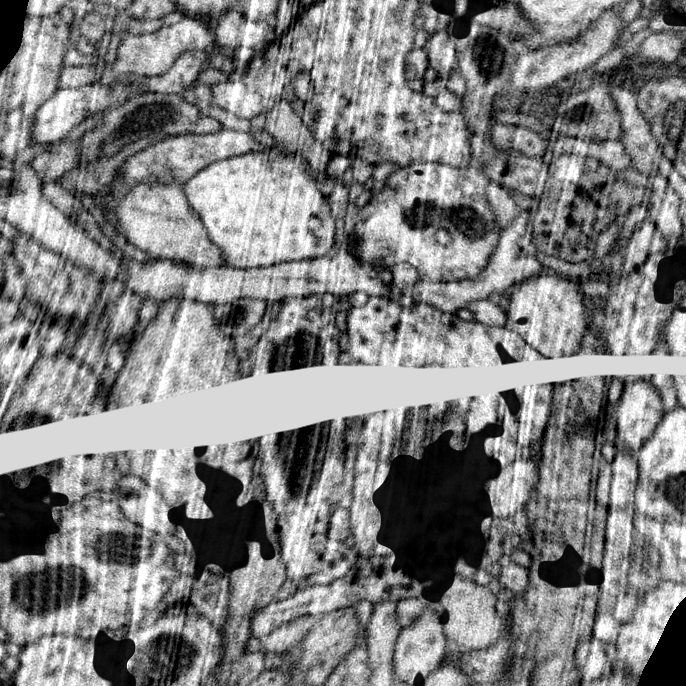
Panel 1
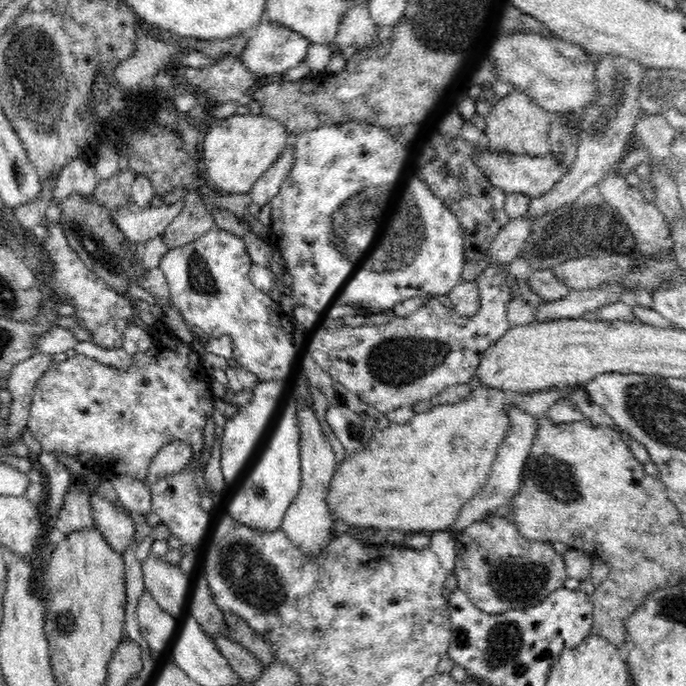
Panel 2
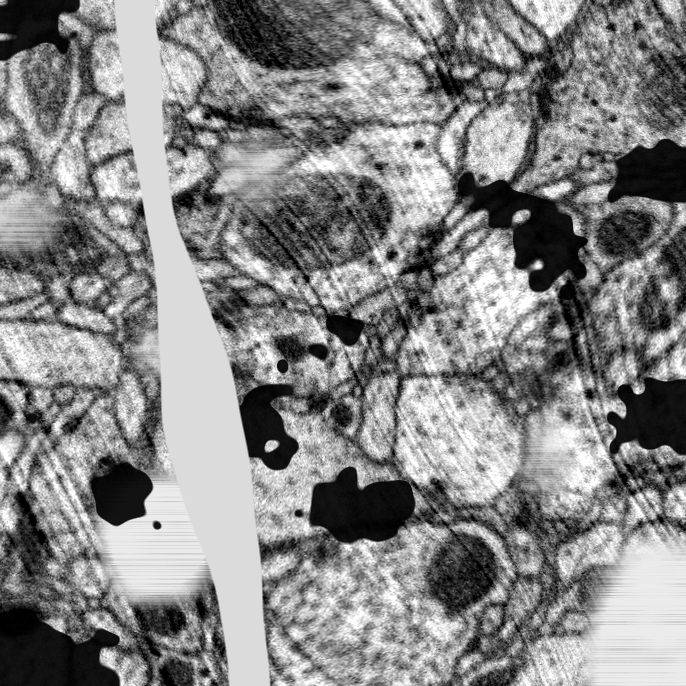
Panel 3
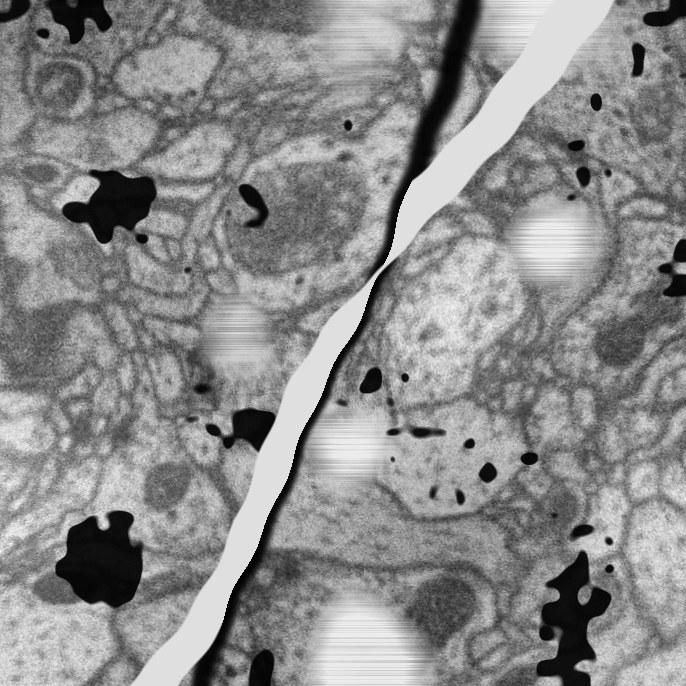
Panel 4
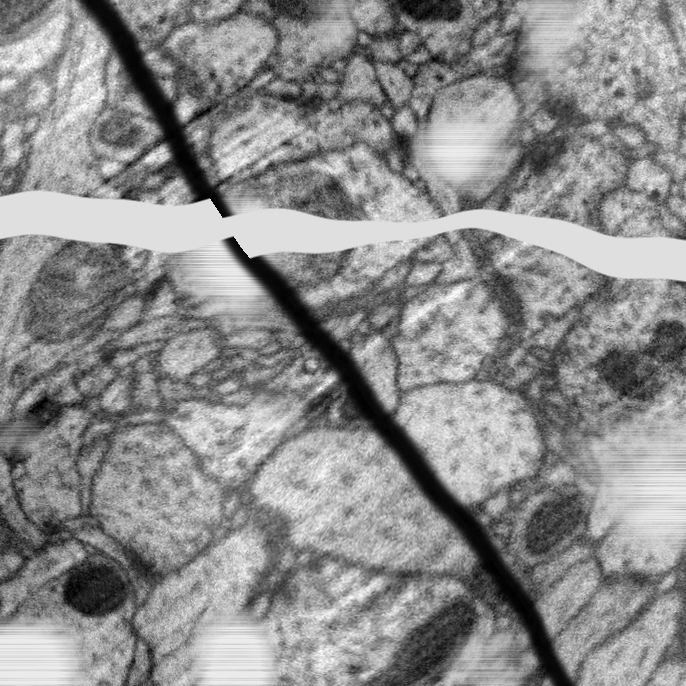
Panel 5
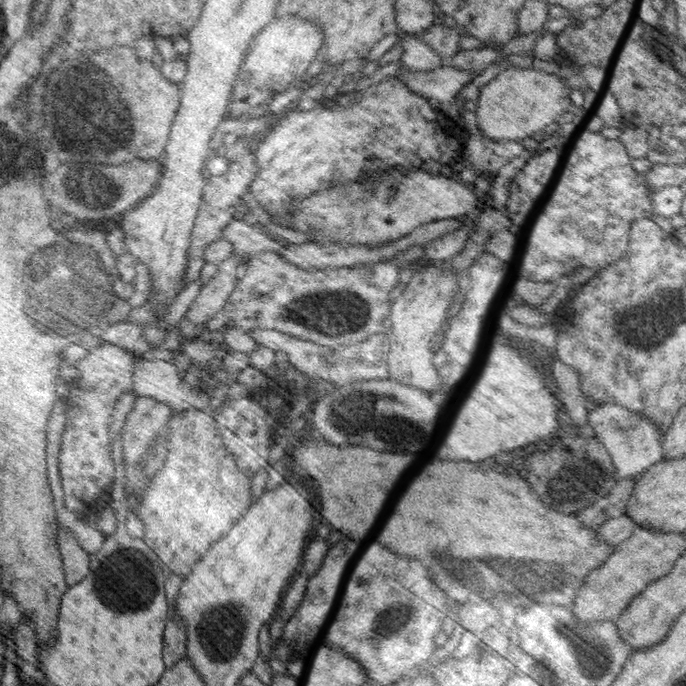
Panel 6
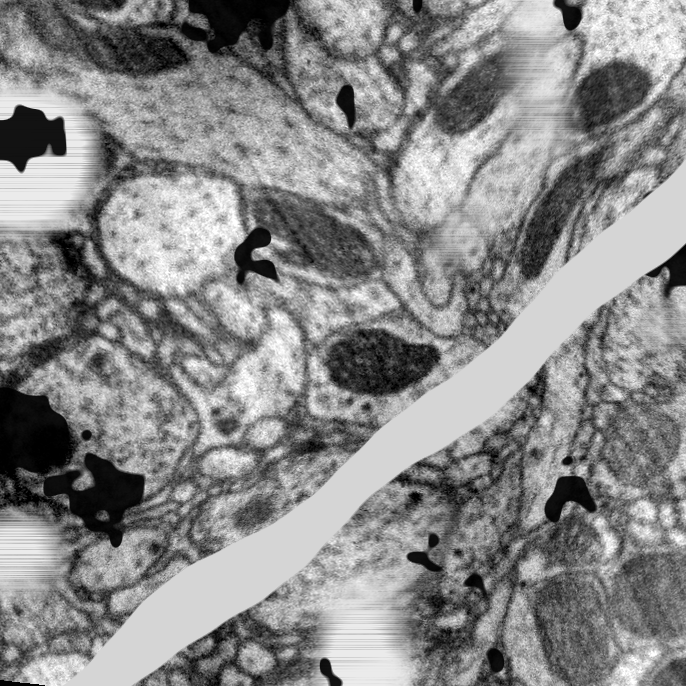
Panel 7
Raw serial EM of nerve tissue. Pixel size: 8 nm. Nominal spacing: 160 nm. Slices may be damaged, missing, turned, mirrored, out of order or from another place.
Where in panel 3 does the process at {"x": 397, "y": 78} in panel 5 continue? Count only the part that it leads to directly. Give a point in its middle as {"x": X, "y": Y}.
{"x": 453, "y": 133}

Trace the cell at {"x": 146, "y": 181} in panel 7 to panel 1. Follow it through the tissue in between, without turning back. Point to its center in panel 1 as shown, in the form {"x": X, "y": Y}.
{"x": 260, "y": 207}

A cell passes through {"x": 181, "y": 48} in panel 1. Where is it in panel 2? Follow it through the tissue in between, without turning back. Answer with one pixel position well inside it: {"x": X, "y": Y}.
{"x": 159, "y": 630}

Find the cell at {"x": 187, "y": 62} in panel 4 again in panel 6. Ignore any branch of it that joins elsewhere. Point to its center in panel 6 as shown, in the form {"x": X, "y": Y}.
{"x": 284, "y": 51}

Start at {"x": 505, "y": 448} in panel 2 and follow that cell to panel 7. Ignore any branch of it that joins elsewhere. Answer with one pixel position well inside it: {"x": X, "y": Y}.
{"x": 461, "y": 472}

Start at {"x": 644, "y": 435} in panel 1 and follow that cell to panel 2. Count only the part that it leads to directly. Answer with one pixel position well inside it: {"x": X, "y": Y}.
{"x": 273, "y": 50}

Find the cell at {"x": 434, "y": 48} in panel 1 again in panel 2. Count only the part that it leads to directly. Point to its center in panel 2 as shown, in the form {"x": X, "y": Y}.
{"x": 58, "y": 340}

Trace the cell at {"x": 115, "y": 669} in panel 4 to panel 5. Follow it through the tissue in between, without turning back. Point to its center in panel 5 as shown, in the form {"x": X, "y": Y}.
{"x": 140, "y": 670}

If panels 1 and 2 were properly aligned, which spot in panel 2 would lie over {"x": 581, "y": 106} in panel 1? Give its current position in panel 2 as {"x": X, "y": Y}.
{"x": 70, "y": 215}

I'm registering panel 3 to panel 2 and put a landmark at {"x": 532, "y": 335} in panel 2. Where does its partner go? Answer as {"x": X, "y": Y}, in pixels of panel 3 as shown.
{"x": 88, "y": 338}

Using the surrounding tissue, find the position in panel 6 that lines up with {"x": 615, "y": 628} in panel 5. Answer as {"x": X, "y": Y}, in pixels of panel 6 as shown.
{"x": 628, "y": 596}

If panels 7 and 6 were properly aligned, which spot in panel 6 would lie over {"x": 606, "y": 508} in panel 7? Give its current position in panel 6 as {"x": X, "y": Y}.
{"x": 84, "y": 223}

